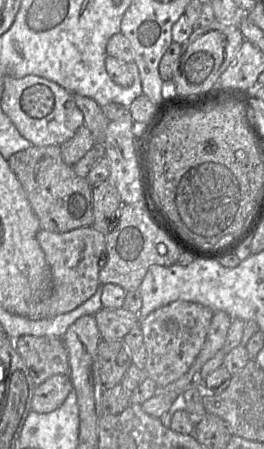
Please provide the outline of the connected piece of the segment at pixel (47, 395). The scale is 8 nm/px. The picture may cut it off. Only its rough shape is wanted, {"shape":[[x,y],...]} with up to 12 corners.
{"shape":[[68,374],[36,386],[32,411],[58,409],[72,391]]}

